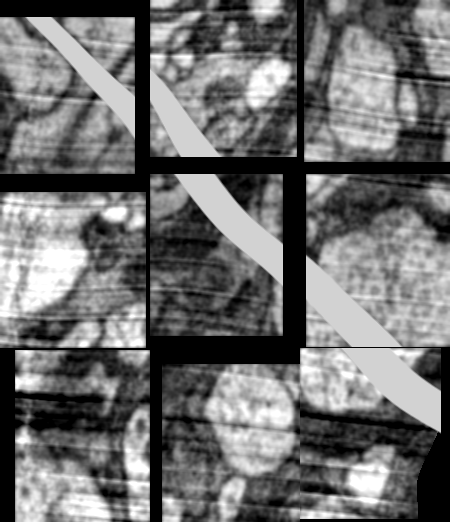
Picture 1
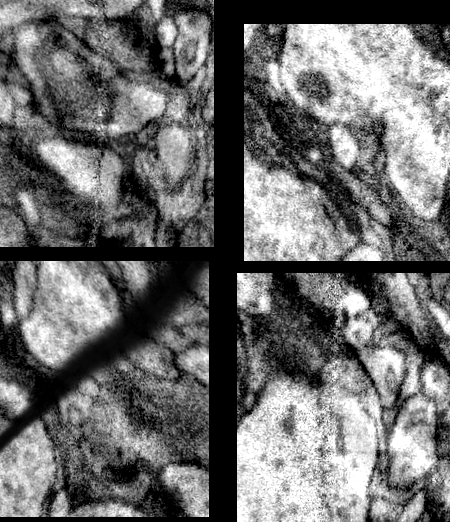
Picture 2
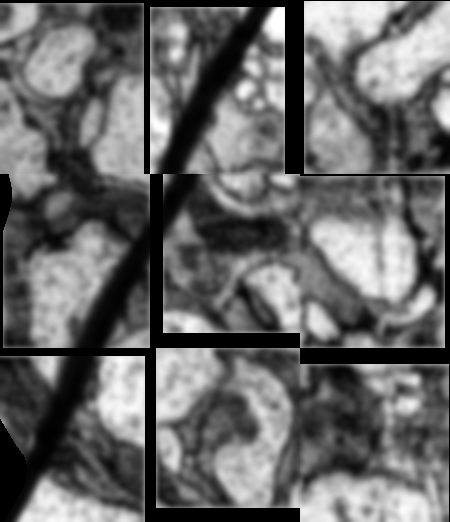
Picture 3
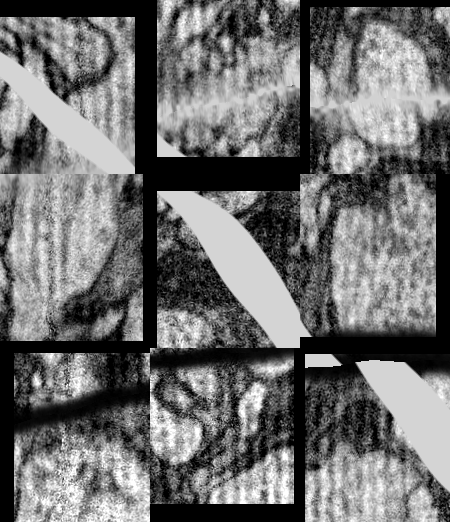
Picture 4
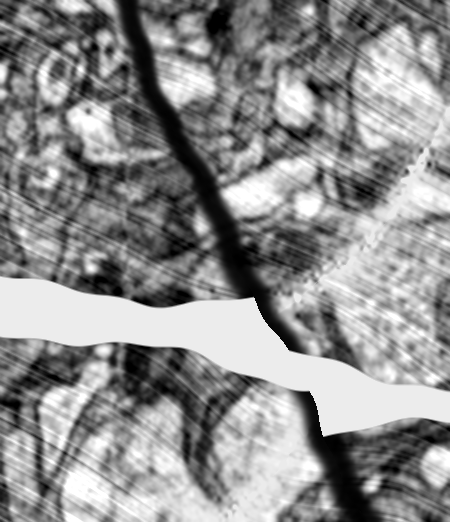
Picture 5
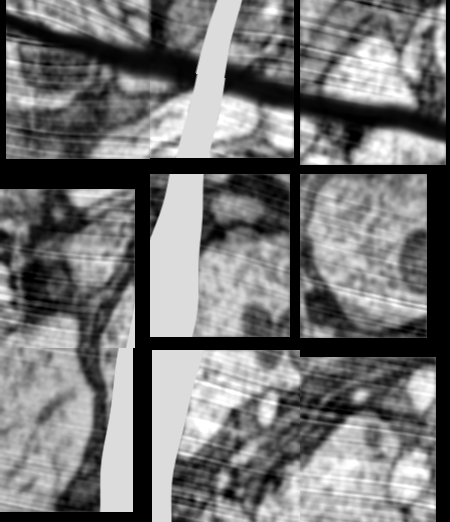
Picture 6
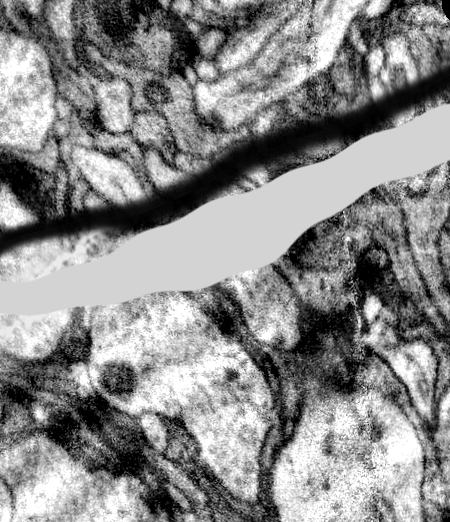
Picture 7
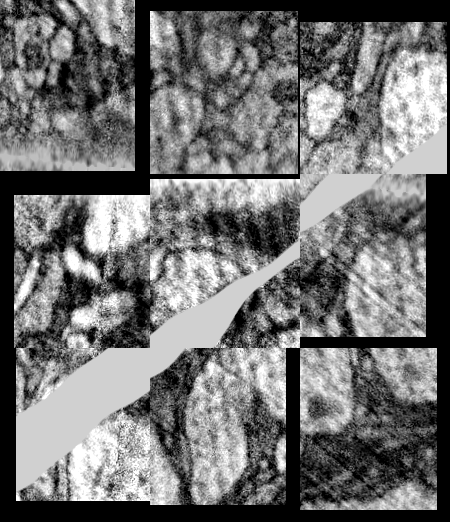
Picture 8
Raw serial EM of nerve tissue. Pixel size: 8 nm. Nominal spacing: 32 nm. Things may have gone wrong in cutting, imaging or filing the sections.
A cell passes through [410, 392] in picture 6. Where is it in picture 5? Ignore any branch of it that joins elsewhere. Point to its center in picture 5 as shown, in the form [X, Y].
[437, 465]

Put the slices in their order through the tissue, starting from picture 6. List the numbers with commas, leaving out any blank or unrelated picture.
6, 5, 7, 2, 8, 3, 1, 4

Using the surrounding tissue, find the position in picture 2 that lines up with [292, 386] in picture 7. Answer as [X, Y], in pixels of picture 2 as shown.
[260, 354]

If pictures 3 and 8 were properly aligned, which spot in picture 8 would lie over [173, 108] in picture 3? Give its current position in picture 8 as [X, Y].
[382, 74]

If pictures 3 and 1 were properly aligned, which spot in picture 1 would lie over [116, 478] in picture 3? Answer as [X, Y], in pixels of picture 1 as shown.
[272, 511]

